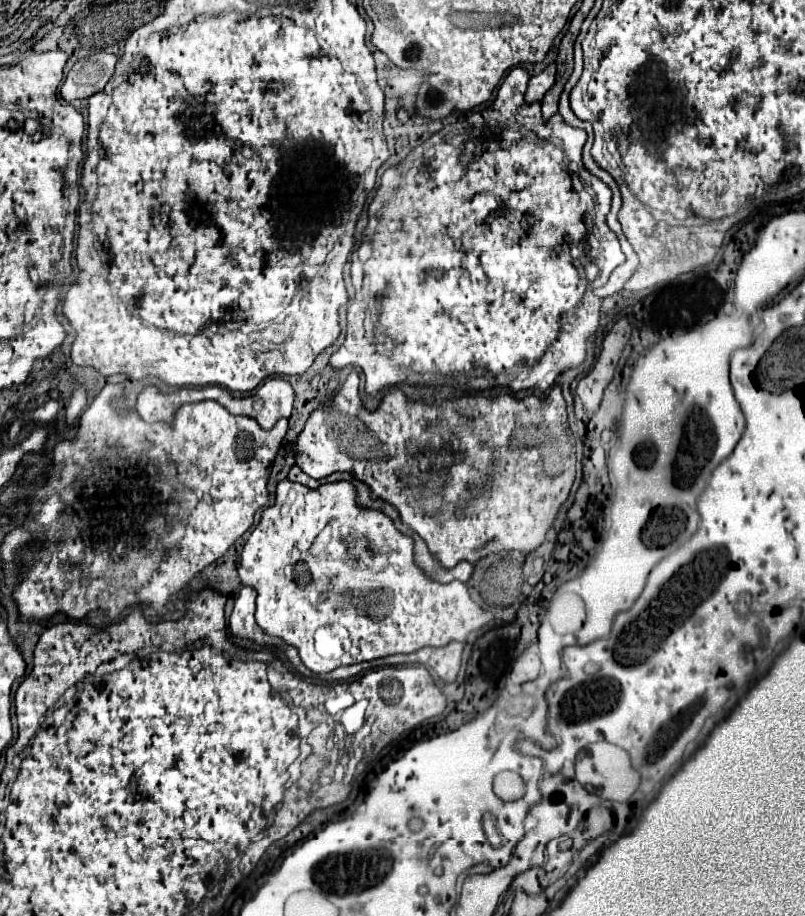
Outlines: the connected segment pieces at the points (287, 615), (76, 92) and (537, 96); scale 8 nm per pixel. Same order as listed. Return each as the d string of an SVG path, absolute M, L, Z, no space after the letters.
M288 479L278 483L276 503L262 513L238 561L242 585L258 593L256 623L266 635L296 647L310 671L330 673L342 665L364 663L394 653L444 647L450 641L466 643L472 631L484 629L496 619L494 613L472 601L466 583L438 583L428 577L414 561L414 541L400 533L384 511L362 507L356 497L356 487L350 481L326 483L318 489L308 489Z
M96 51L84 59L80 59L64 79L64 85L60 89L60 95L64 101L74 101L74 99L86 99L92 97L94 93L102 91L104 85L110 81L114 75L118 55L106 53L106 51Z
M550 63L542 73L530 77L528 83L528 91L526 91L526 101L540 101L544 97L544 93L554 85L554 77L556 77L556 65Z

